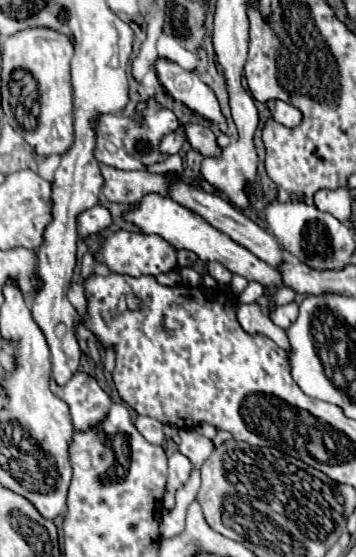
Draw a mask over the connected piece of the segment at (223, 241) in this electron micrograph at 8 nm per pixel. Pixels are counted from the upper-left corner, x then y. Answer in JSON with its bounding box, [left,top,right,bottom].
[124,195,282,293]

